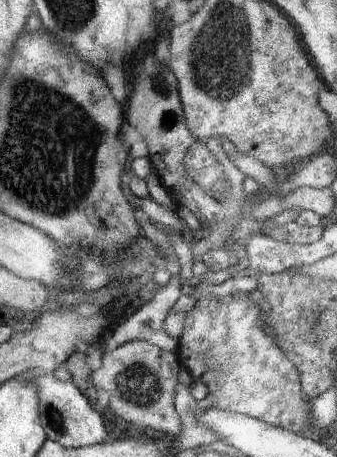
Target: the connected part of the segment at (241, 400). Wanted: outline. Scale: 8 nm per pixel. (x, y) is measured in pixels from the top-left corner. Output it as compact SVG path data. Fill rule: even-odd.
M251 293L237 297L231 297L230 294L220 299L213 296L197 300L195 307L185 314L185 329L179 338L179 350L176 351L179 363L187 369L193 384L199 381L205 385L209 395L213 397L214 407L227 409L231 413L241 413L293 433L303 433L307 430L312 403L303 395L297 369L285 357L273 337L265 333L263 321Z

